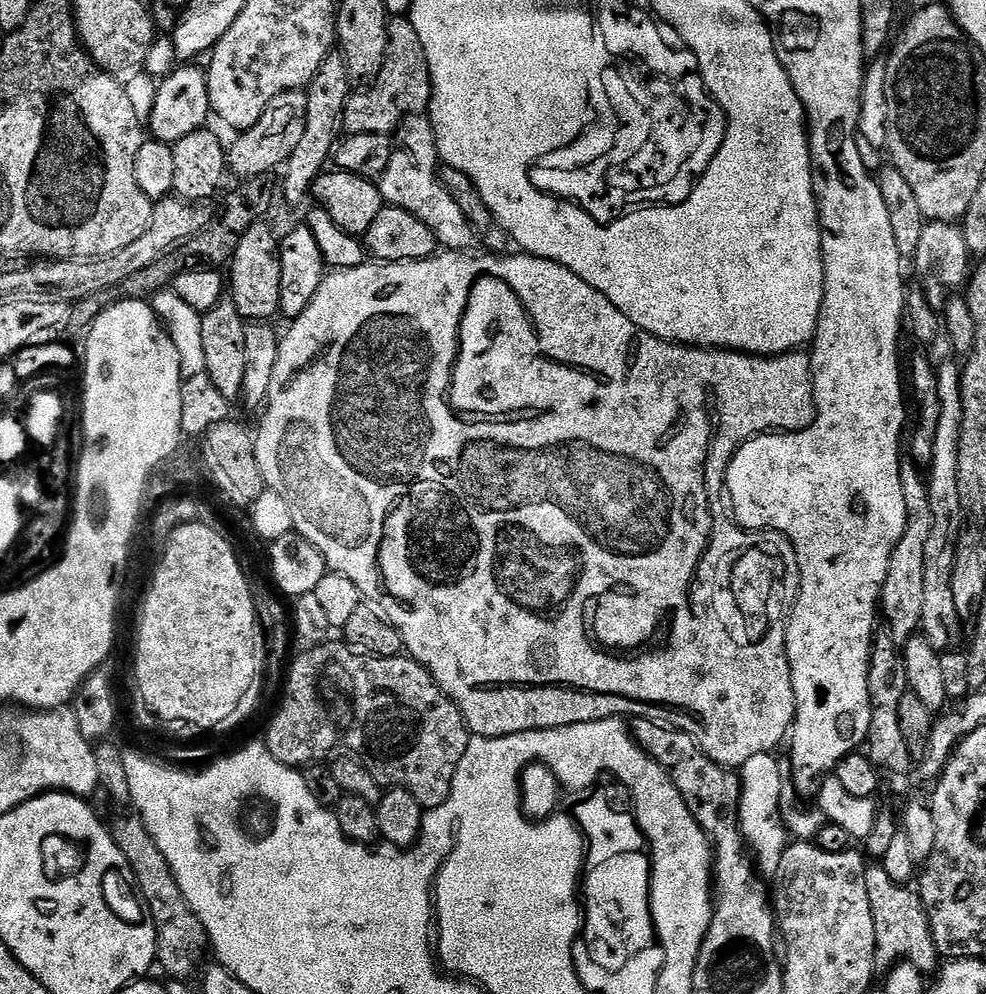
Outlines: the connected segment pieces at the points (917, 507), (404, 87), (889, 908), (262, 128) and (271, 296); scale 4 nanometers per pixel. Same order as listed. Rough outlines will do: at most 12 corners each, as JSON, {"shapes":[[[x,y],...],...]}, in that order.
{"shapes":[[[901,463],[906,530],[878,612],[902,646],[921,631],[934,514],[921,469]],[[408,16],[389,19],[380,72],[344,107],[348,136],[392,134],[432,102]],[[869,867],[877,969],[935,973],[938,953],[919,891]],[[307,91],[278,94],[227,149],[241,178],[287,165],[306,131]],[[257,222],[230,261],[230,298],[246,322],[280,310],[280,240]]]}

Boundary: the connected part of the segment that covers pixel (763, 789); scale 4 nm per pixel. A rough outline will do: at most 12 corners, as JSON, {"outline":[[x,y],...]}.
{"outline":[[769,754],[746,762],[740,831],[775,877],[790,833],[780,813],[786,776]]}

